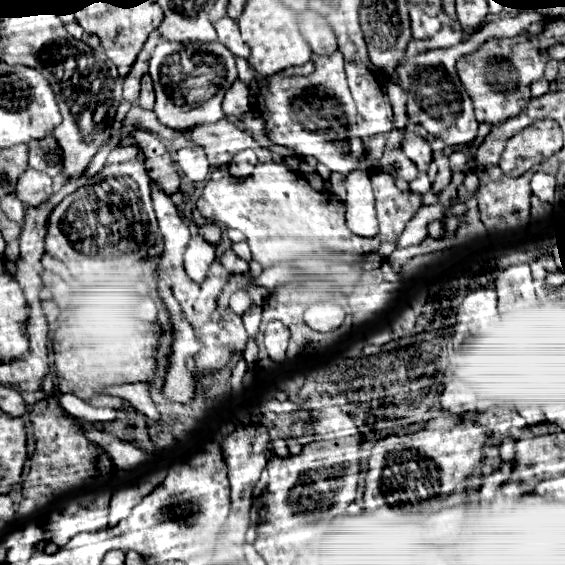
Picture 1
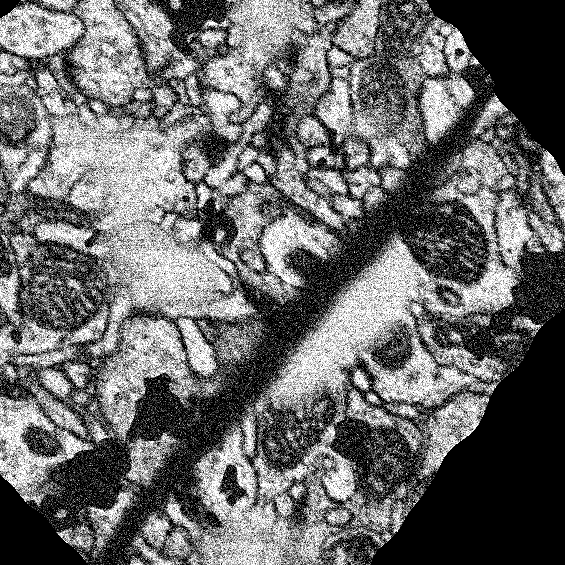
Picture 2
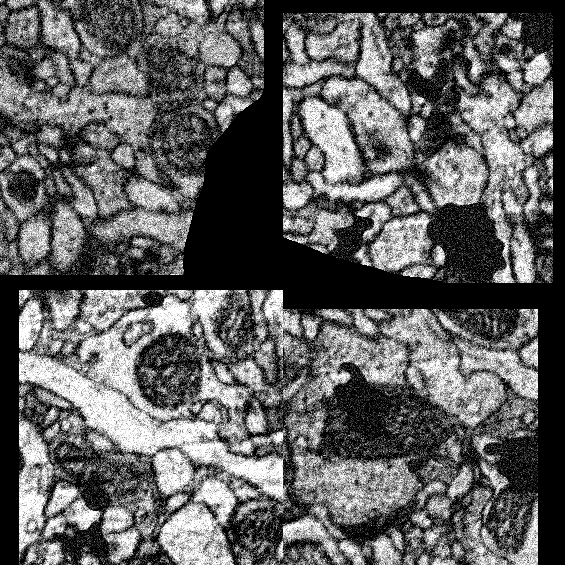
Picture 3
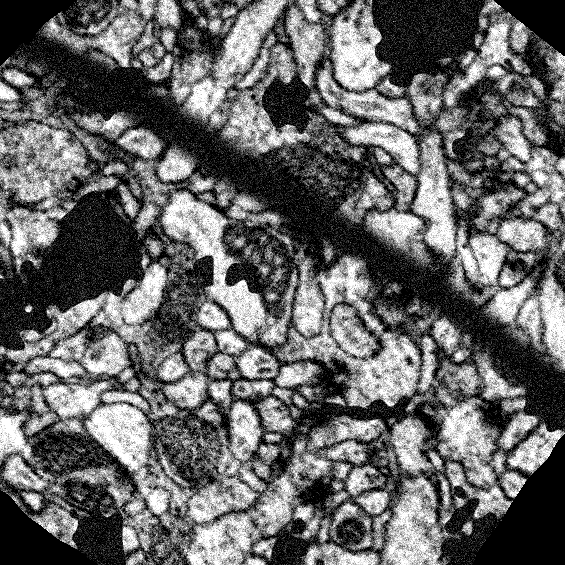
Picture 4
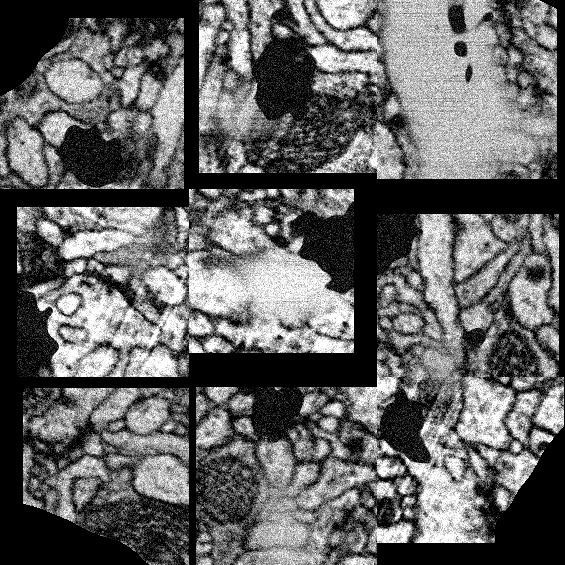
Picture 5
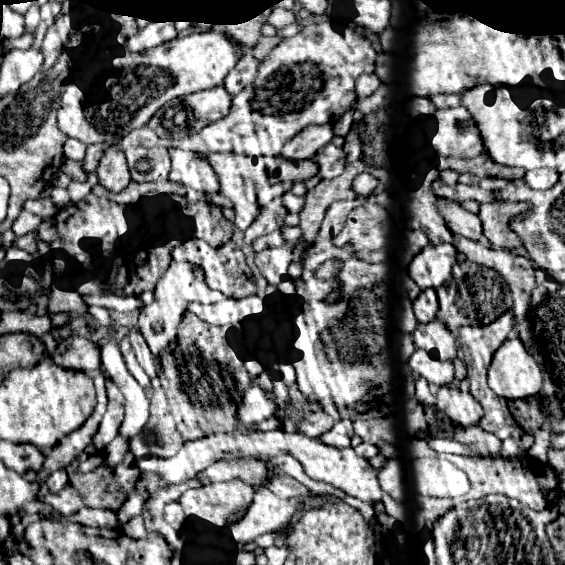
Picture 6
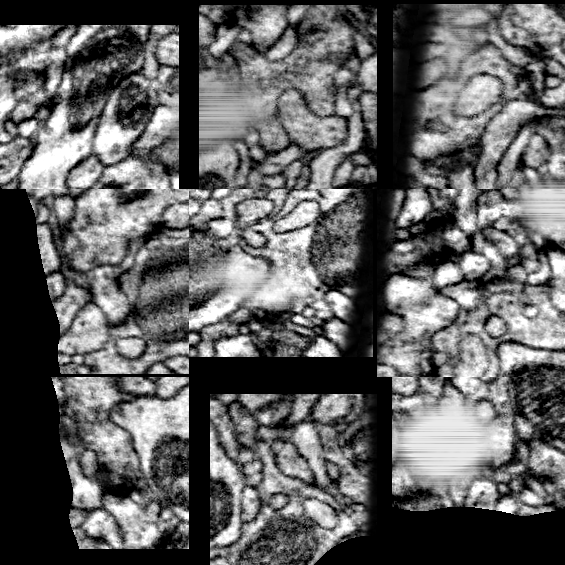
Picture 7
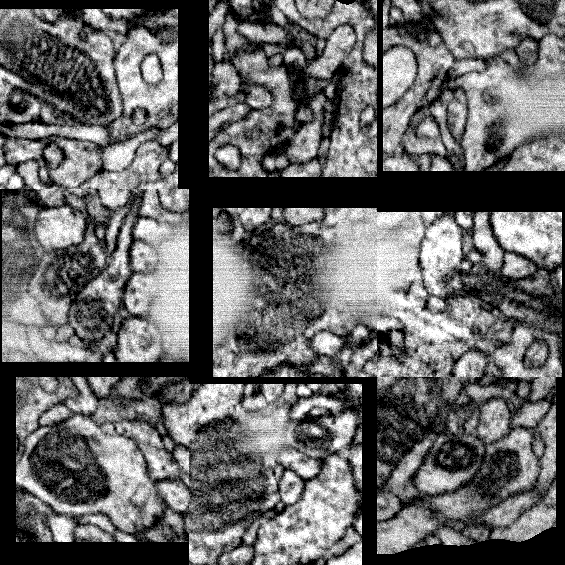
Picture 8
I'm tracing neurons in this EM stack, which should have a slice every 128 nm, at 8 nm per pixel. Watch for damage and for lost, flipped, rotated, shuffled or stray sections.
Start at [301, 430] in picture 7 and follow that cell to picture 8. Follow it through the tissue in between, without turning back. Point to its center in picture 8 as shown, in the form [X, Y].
[56, 353]

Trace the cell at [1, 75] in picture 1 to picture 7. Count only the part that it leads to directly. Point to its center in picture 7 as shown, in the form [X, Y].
[110, 44]

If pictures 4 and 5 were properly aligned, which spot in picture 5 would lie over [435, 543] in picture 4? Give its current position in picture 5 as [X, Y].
[471, 511]

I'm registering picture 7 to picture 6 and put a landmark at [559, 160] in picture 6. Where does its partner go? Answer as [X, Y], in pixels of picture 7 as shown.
[233, 523]

